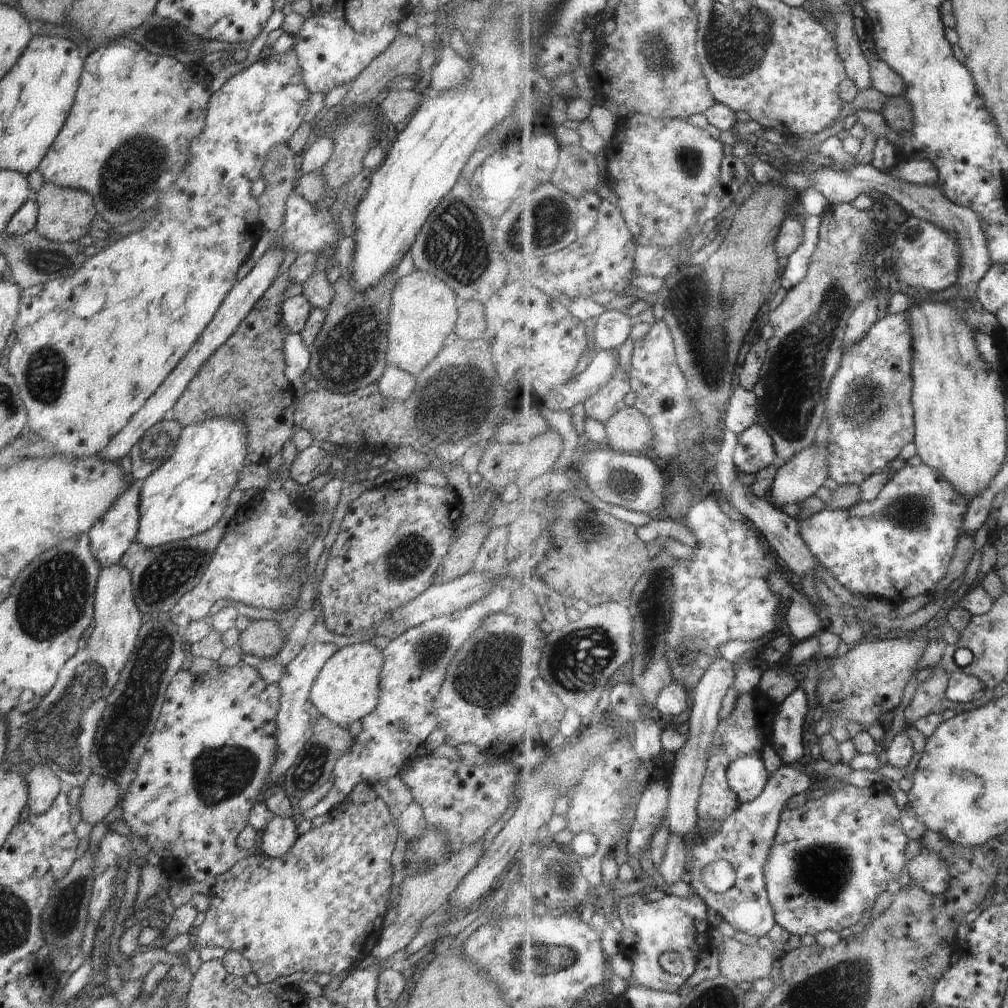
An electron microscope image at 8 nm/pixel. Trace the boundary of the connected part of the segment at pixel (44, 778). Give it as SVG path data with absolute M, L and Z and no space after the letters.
M34 766L27 777L30 815L48 812L63 786L56 774L47 766Z

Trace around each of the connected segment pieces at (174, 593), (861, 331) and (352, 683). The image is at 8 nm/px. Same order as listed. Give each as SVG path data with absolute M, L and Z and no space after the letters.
M228 504L222 520L212 526L212 529L197 536L154 548L145 548L137 541L130 544L126 554L120 558L119 564L132 574L134 602L140 613L165 617L184 594L191 592L200 583L218 544L224 537L225 527L230 520L234 520L240 505Z
M872 296L872 298L866 298L860 308L855 310L849 323L845 337L847 346L844 346L844 354L846 354L854 344L858 344L879 321L878 300L876 300L874 296Z
M370 641L337 650L317 675L309 700L322 717L328 718L328 721L337 726L348 728L354 722L362 721L378 706L382 666L382 651Z

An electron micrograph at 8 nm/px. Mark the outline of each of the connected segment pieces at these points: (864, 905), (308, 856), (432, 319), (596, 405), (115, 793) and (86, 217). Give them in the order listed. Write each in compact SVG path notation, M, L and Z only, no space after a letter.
M888 781L871 788L845 784L842 790L827 793L799 808L788 808L783 813L779 834L771 849L766 867L769 898L775 908L779 925L791 935L806 934L818 937L827 931L842 932L864 919L864 912L872 911L880 894L884 894L890 882L897 881L904 870L906 848L910 838L903 829L903 810L890 796L893 785Z
M377 798L366 804L355 804L348 800L340 802L338 806L334 806L330 812L326 814L326 822L318 828L312 828L309 832L299 835L296 842L292 844L292 848L280 856L280 858L270 858L265 856L260 850L258 853L252 854L240 862L236 862L232 866L232 870L222 874L216 878L216 882L209 891L210 908L206 910L206 918L200 926L193 930L193 944L198 944L201 949L210 947L222 947L228 951L242 954L251 964L251 970L254 972L261 984L274 983L276 978L281 976L289 976L296 972L306 973L314 970L316 977L321 974L333 974L337 976L344 970L352 972L358 964L365 960L371 951L379 942L382 930L385 928L386 912L389 910L389 898L392 886L393 868L391 864L391 856L394 845L398 840L399 832L390 818L390 812L386 804Z
M412 272L396 282L388 318L387 362L417 376L440 352L458 319L454 292L428 272Z
M620 366L614 380L585 403L587 417L608 422L614 414L619 414L620 410L628 407L626 396L632 392L631 374Z
M91 775L83 787L81 799L78 800L78 810L82 820L94 827L106 819L118 806L120 799L120 786L114 780L101 775Z
M44 182L33 199L39 209L35 230L42 238L53 242L77 242L84 238L90 232L97 216L92 194L80 188L64 188L54 182Z

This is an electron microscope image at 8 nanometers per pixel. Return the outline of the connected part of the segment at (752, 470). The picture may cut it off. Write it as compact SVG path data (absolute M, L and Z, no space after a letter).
M759 424L739 435L740 444L735 455L737 470L742 475L757 476L766 468L779 463L774 438Z

